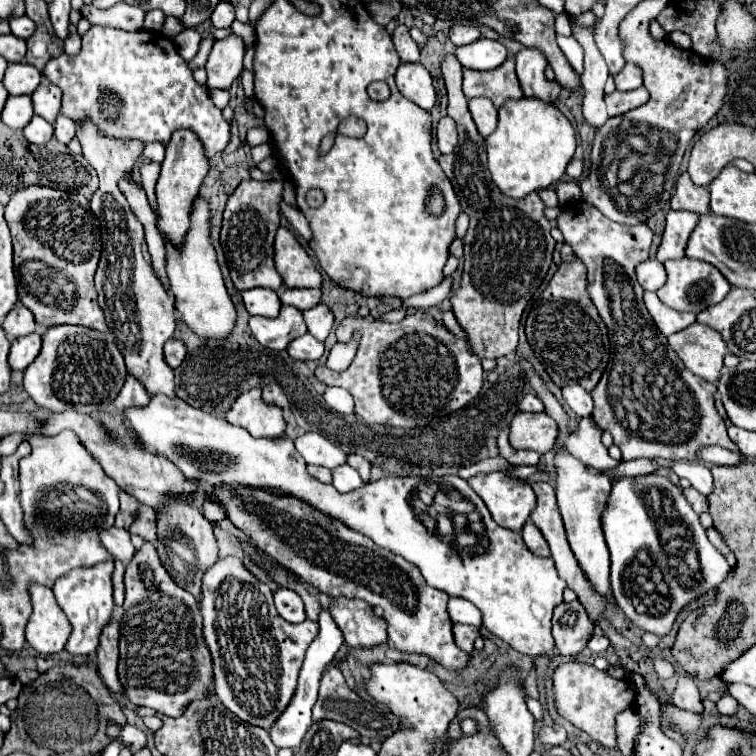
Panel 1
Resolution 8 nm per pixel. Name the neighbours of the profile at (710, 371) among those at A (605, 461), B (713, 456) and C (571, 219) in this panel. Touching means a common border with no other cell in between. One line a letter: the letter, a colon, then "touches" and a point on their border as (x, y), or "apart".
A: apart
B: apart
C: touches (685, 365)

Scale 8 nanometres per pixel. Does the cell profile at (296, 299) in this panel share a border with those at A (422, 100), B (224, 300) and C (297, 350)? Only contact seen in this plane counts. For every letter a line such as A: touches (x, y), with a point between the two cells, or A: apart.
A: apart
B: apart
C: apart

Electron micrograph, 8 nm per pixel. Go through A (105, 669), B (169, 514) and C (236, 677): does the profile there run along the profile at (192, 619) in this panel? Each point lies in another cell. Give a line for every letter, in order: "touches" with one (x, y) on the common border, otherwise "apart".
A: touches (119, 660)
B: touches (171, 576)
C: touches (207, 646)

